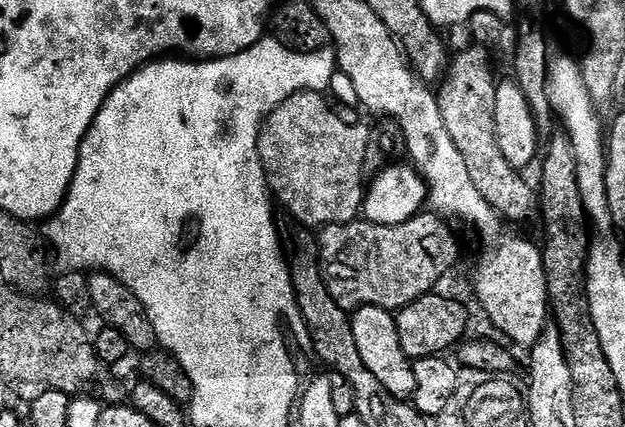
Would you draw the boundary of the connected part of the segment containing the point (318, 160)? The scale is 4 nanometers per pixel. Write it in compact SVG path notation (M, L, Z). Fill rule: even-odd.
M304 91L302 94L293 94L288 100L284 100L284 104L280 104L275 108L265 122L262 124L262 131L258 137L258 151L260 152L260 160L262 167L266 173L266 185L270 188L270 193L275 199L282 201L282 206L295 218L298 222L303 222L306 226L315 226L321 228L323 226L344 226L347 222L355 221L363 213L364 210L364 179L361 169L364 163L364 154L368 149L369 136L371 127L353 126L350 122L345 122L328 103L321 93L312 91Z

